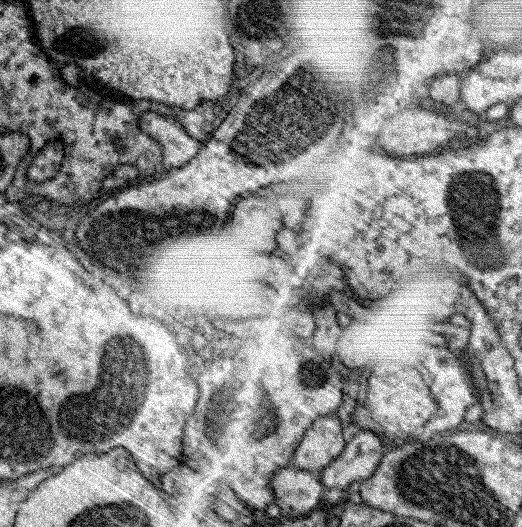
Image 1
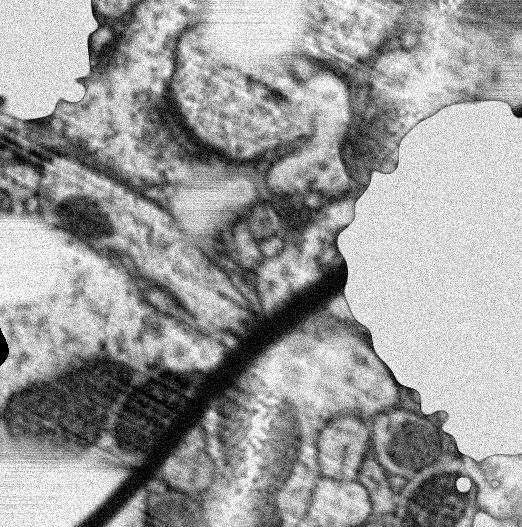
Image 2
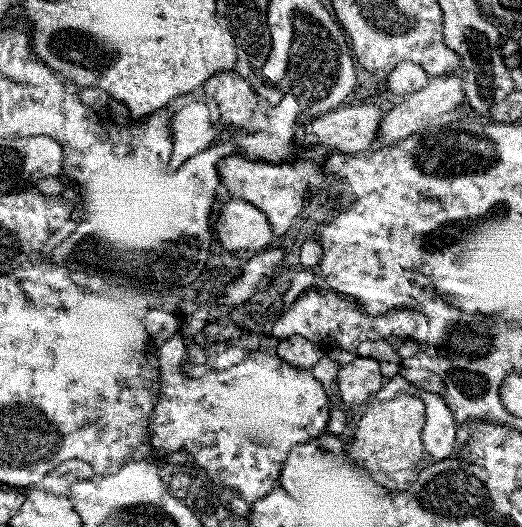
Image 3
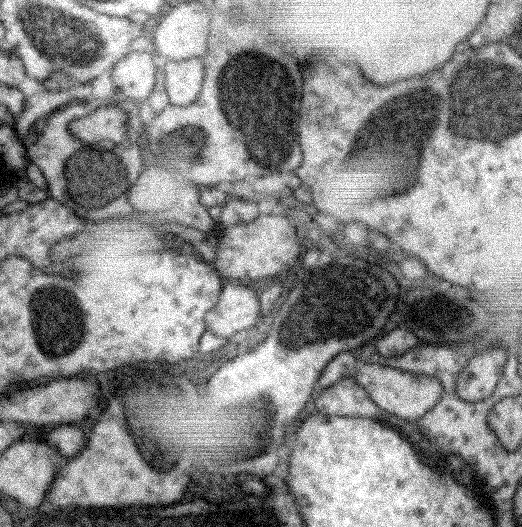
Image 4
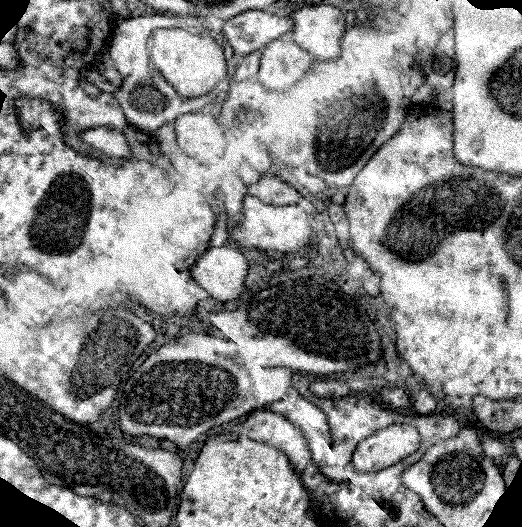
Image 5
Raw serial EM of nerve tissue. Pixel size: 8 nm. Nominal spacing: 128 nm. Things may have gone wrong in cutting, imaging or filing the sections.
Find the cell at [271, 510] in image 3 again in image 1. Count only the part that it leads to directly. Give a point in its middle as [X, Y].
[298, 493]

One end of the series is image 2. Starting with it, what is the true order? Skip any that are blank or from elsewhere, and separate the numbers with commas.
2, 4, 5, 1, 3

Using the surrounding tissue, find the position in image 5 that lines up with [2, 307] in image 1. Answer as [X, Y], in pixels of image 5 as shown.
[495, 339]

